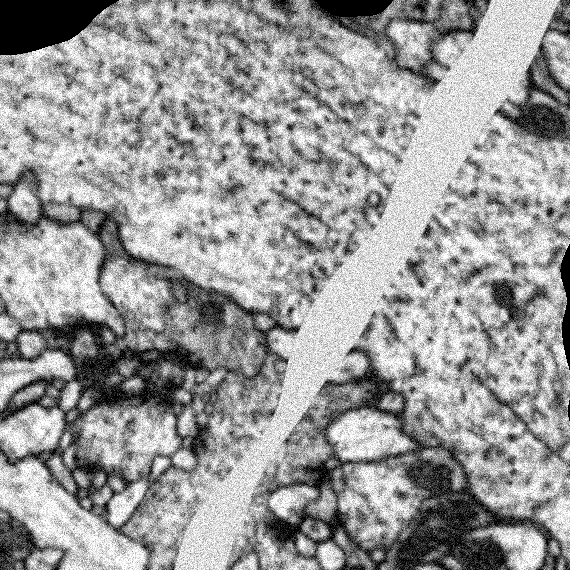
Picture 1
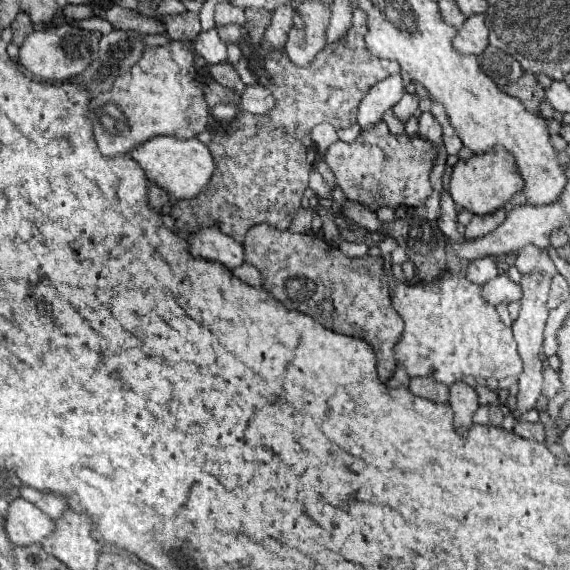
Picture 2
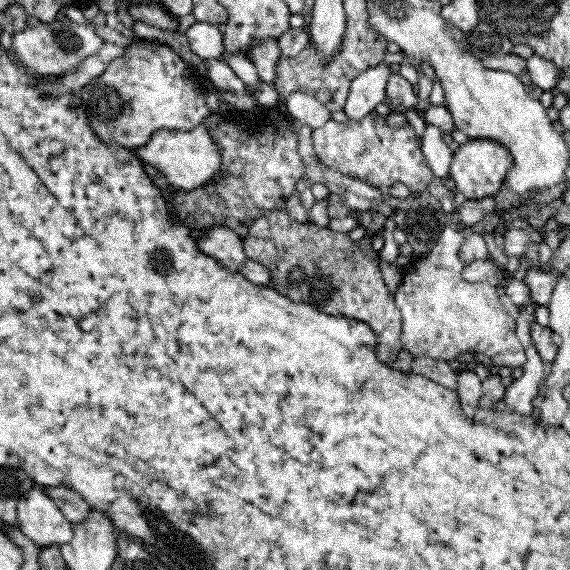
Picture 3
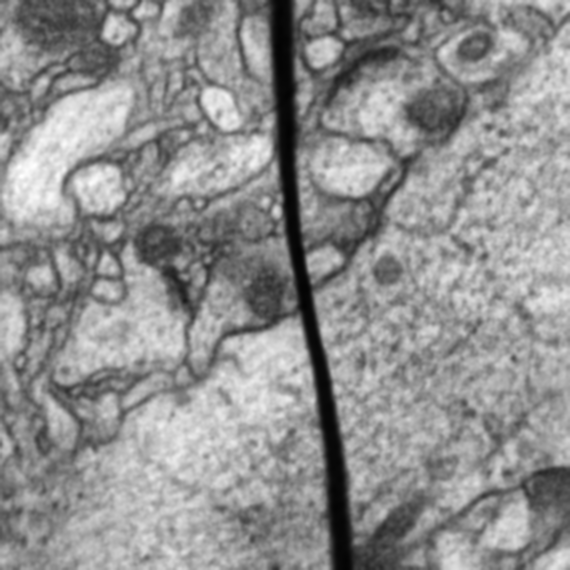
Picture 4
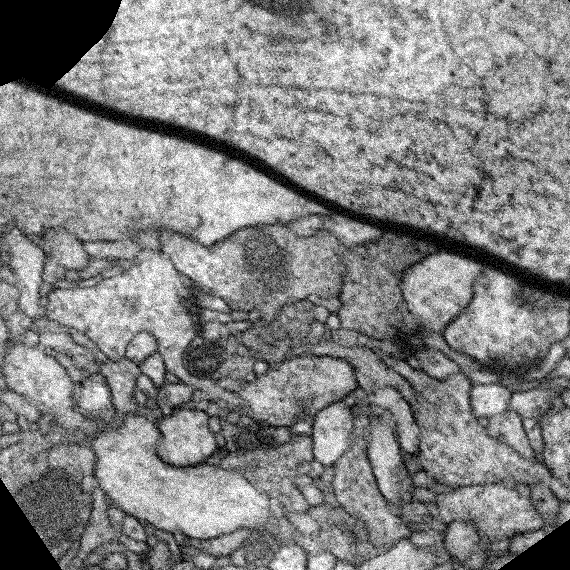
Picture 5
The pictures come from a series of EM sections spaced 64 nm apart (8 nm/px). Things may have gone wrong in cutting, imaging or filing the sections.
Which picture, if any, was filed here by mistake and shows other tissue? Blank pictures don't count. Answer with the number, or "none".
none

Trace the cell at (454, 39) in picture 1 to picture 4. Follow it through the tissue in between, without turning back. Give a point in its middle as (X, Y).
(509, 533)

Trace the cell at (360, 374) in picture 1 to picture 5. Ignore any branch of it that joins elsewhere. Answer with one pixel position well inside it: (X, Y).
(351, 227)

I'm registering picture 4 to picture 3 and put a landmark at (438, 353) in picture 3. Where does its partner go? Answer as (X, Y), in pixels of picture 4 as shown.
(146, 370)

